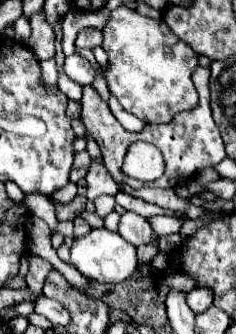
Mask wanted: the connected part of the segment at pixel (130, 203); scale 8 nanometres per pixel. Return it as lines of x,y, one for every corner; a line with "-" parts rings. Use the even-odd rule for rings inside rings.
118,191
115,195
115,202
122,206
126,211
132,211
138,215
148,218
156,215
169,215
169,217
177,217
181,223
187,221
187,217
183,213
171,211
171,209
164,209
155,204
144,201
141,198
133,197
129,194

